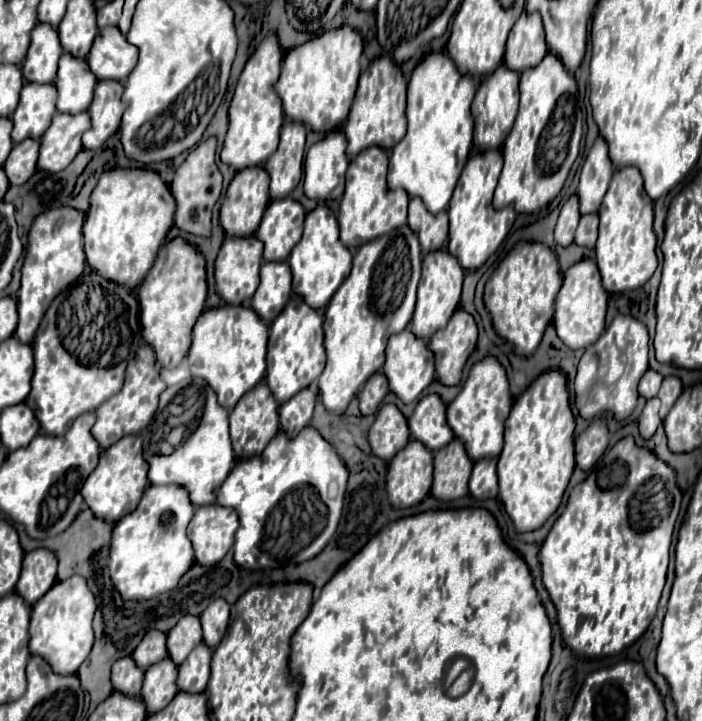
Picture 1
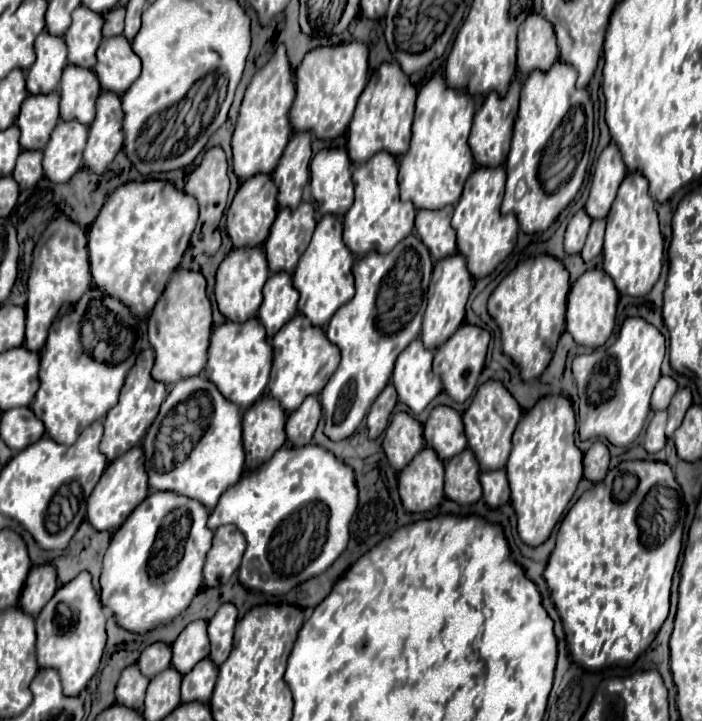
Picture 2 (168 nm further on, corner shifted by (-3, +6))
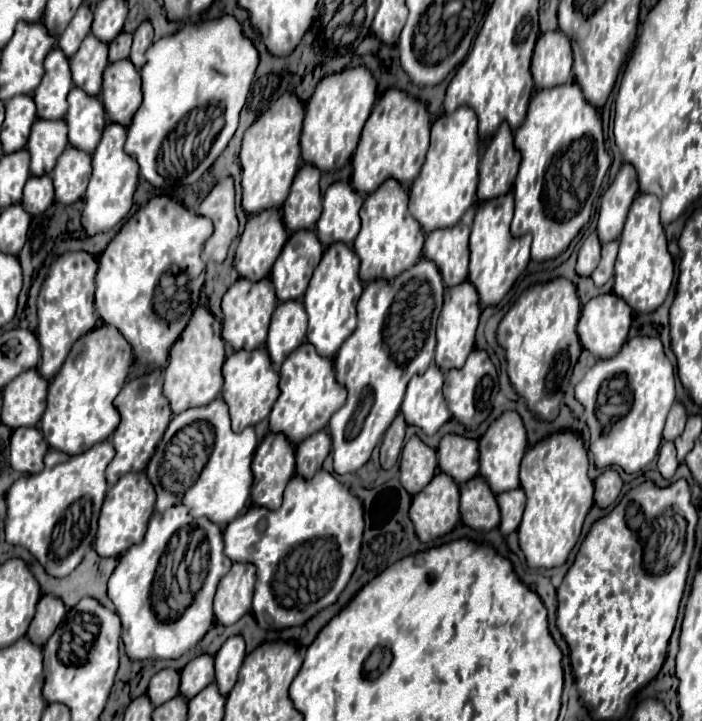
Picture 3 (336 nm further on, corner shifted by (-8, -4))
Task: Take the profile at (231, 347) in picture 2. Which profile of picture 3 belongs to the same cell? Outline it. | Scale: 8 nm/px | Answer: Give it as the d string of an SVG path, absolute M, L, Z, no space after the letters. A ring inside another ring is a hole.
M257 348L251 352L237 350L235 354L227 356L223 364L223 378L225 384L221 396L229 406L235 432L241 432L245 426L253 426L269 416L269 410L279 396L279 374L275 372L275 366L265 348Z

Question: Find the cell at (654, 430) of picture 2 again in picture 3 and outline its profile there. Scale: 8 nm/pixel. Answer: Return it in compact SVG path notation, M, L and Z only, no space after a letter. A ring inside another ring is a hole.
M663 442L659 448L659 458L657 458L657 470L661 472L663 478L671 478L675 468L679 466L677 458L675 458L675 444L673 442Z

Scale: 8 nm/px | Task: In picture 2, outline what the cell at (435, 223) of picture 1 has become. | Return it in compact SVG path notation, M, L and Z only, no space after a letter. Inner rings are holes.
M454 206L442 210L418 210L416 214L416 234L422 244L430 250L434 260L456 254L456 234L450 224Z

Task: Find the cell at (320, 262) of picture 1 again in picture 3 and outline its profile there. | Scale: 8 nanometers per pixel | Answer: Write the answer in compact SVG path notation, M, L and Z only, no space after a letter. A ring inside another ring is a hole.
M345 242L331 244L311 276L311 282L303 296L303 306L309 316L307 340L315 346L317 354L333 358L341 342L355 330L357 324L357 300L363 292L363 282L359 278L359 258Z

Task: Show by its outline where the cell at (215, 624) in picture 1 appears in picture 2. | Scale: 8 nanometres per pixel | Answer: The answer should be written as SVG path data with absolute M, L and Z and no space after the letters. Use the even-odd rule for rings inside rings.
M222 604L216 616L208 622L208 636L212 644L212 654L210 660L220 666L228 658L228 652L232 650L232 638L234 638L234 628L238 620L238 610L234 604Z

